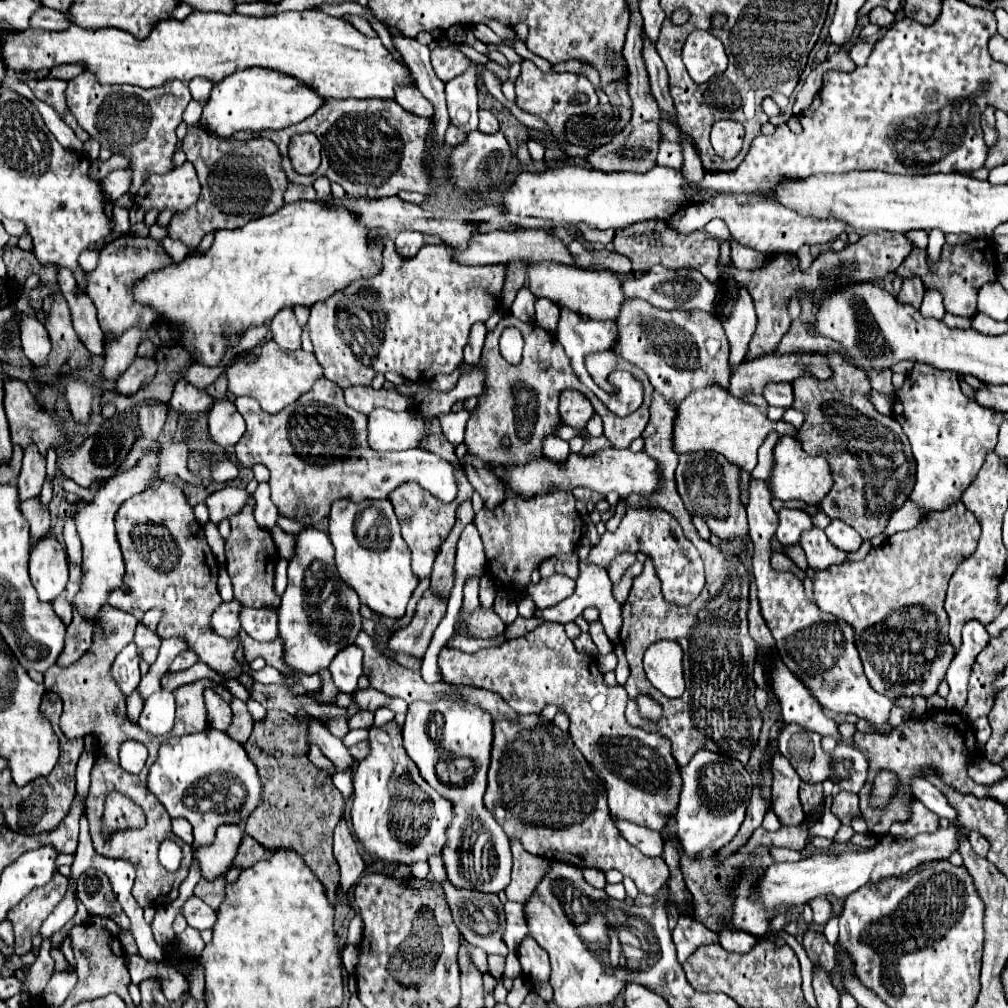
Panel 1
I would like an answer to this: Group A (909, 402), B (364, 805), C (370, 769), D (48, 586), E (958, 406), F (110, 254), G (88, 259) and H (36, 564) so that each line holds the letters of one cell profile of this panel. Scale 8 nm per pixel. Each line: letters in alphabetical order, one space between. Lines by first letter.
A E
B C
D H
F
G

